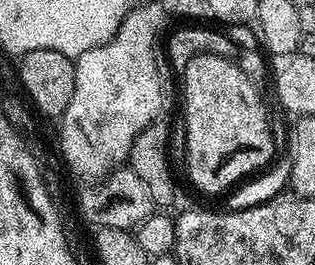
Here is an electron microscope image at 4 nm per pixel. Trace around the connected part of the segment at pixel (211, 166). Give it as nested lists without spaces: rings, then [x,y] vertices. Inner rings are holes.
[[[198,55],[185,65],[181,72],[183,79],[183,119],[187,137],[187,175],[199,191],[207,195],[219,195],[234,188],[240,181],[254,176],[260,169],[272,162],[271,154],[275,151],[275,139],[271,136],[271,123],[267,120],[267,107],[259,96],[251,79],[238,67],[238,62]]]

